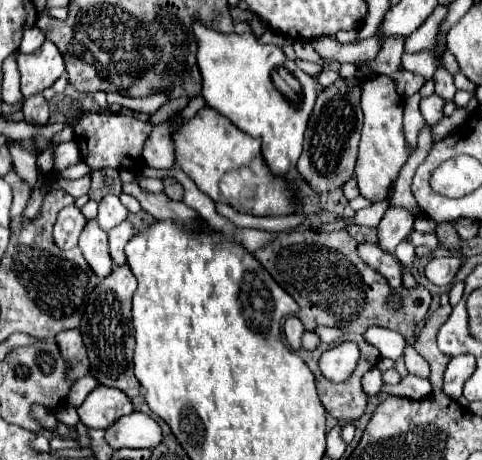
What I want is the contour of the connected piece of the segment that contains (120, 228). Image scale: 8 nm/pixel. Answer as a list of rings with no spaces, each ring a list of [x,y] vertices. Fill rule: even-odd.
[[[123,221],[123,223],[119,223],[117,227],[113,227],[109,231],[109,253],[111,253],[111,259],[113,259],[115,265],[121,265],[121,261],[123,261],[123,247],[131,239],[131,235],[135,235],[135,231],[133,231],[129,221],[127,223]]]

